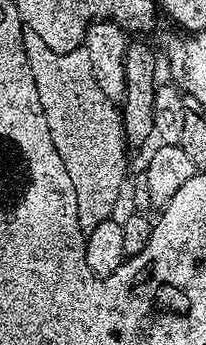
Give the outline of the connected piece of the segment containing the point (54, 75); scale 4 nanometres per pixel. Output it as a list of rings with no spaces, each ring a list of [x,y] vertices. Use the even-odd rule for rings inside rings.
[[[23,28],[23,47],[27,51],[27,63],[31,63],[31,75],[35,75],[35,88],[39,90],[39,103],[43,103],[43,115],[47,119],[47,127],[51,127],[51,143],[55,143],[55,151],[59,151],[59,159],[63,159],[63,167],[67,167],[67,175],[71,175],[71,184],[75,187],[75,207],[79,215],[79,227],[86,231],[99,227],[99,223],[112,218],[115,203],[127,185],[127,175],[125,179],[127,142],[122,125],[122,110],[118,108],[114,101],[107,99],[107,95],[103,95],[103,90],[99,88],[99,83],[95,83],[95,71],[91,71],[91,59],[87,56],[84,47],[66,53],[51,51],[51,47],[47,47],[47,43],[43,43],[43,39],[39,39],[39,35],[35,35],[35,31],[26,28]]]

